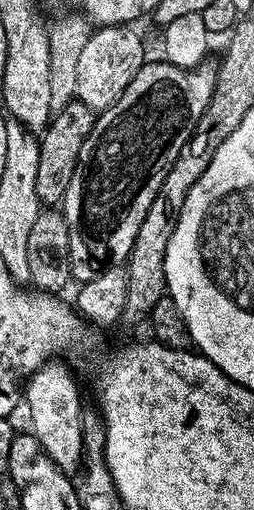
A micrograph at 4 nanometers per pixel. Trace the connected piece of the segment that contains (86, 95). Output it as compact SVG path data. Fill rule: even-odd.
M98 27L79 56L76 99L86 103L97 114L104 112L120 98L142 64L146 63L147 56L141 45L141 36L133 28L136 27Z

